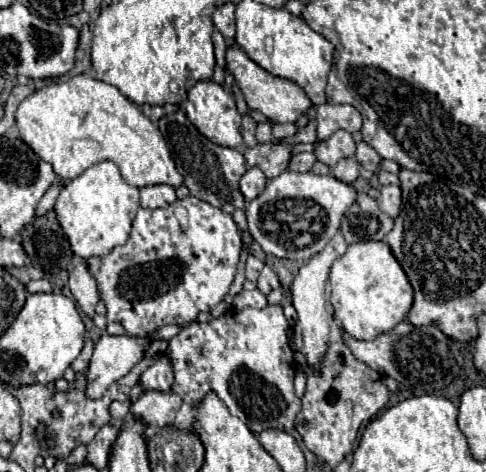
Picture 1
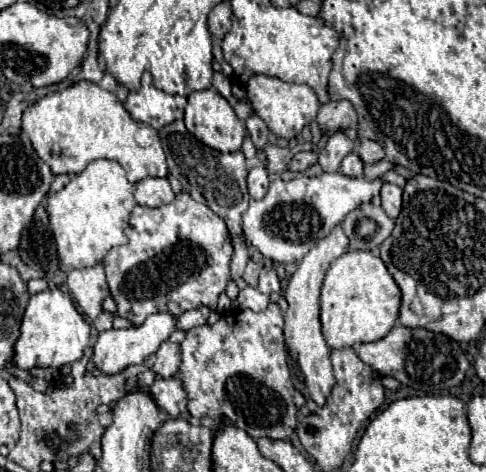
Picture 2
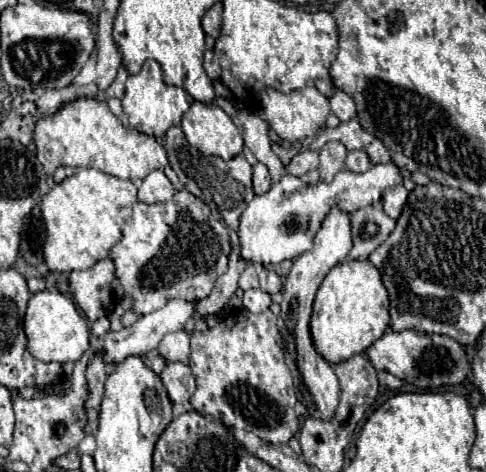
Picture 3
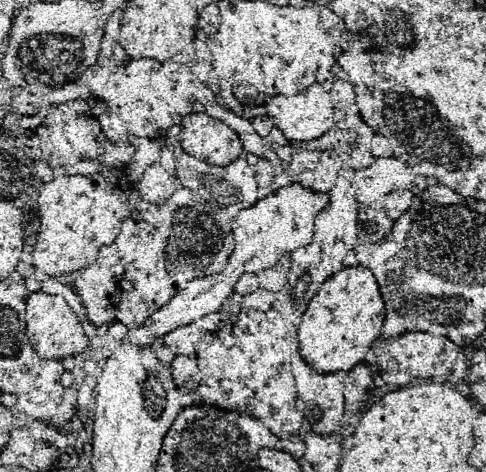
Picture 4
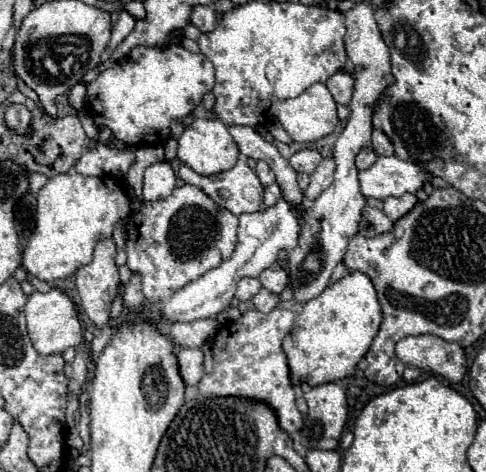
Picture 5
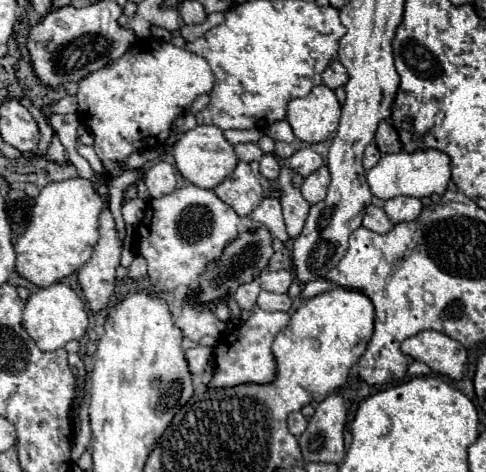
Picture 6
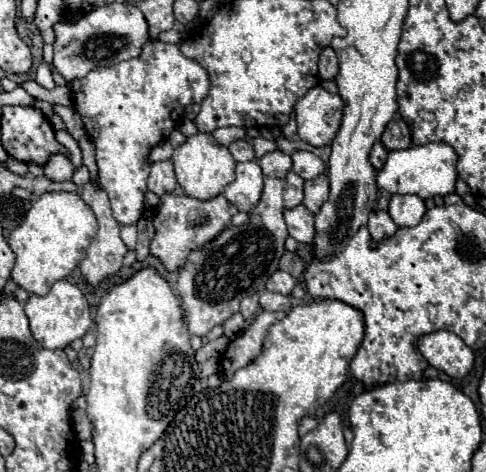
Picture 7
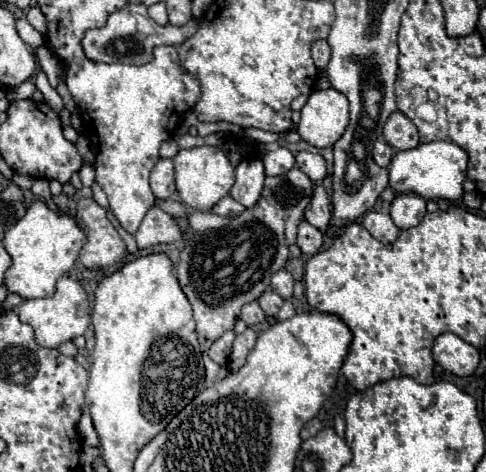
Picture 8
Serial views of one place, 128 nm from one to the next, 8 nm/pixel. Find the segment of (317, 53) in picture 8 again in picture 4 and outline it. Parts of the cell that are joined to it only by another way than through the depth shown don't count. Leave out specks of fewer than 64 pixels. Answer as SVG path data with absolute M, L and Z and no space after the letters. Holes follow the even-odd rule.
M336 80L334 86L332 86L328 92L330 92L332 104L334 104L338 110L350 114L359 114L356 104L354 103L354 100L356 100L356 90L354 90L354 86L352 86L350 82L346 82L346 80Z

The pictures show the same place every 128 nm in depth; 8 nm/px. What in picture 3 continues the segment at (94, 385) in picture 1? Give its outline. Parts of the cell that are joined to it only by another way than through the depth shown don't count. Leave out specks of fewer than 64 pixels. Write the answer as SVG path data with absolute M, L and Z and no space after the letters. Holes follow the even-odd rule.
M174 298L170 300L164 308L152 312L152 314L146 314L146 316L140 316L140 320L128 328L122 328L120 332L108 332L104 336L104 360L110 362L110 364L116 364L116 362L122 362L124 358L128 356L142 356L154 348L158 348L160 340L168 334L168 332L178 332L184 328L184 324L194 316L196 312L196 306L198 306L198 300L182 300L182 298Z

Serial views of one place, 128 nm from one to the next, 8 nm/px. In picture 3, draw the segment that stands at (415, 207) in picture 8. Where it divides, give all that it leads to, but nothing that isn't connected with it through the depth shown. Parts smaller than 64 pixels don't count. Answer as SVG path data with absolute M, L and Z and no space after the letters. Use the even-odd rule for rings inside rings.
M394 186L394 188L388 188L382 196L382 202L384 202L384 212L390 216L390 218L398 218L404 204L408 200L408 190L404 186Z

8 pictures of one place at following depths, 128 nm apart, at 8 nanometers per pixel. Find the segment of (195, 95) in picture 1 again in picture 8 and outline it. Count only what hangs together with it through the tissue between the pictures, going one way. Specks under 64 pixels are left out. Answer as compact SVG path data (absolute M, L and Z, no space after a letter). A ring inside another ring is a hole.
M200 146L190 150L180 150L174 156L174 170L176 170L176 188L180 200L186 208L194 208L200 212L210 212L224 196L230 194L234 184L234 166L230 160L220 152L218 146Z

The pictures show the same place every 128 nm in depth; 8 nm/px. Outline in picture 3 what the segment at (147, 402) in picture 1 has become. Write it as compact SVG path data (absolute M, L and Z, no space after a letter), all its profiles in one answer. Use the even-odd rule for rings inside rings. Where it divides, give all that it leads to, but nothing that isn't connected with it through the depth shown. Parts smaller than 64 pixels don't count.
M184 362L168 364L164 368L164 372L160 374L160 378L174 404L188 402L192 398L192 394L196 392L196 380L192 376L192 368L188 368L188 364L184 364Z

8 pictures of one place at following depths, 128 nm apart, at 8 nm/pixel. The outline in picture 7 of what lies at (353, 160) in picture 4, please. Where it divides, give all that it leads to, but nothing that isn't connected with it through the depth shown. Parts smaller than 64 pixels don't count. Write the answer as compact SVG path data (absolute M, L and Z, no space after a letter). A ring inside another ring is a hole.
M380 140L374 144L374 148L372 148L372 152L370 152L370 162L372 162L372 166L376 168L376 170L380 170L380 168L384 168L384 160L388 158L388 150L384 148L384 144L380 144Z

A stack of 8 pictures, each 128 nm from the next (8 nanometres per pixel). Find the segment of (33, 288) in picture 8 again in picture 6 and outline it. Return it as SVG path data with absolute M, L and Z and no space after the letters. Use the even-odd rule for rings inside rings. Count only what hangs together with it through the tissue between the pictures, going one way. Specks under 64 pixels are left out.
M72 178L44 186L34 200L30 224L14 244L18 254L16 272L38 288L46 288L76 272L90 260L98 242L98 214L102 208L104 200L94 192L90 180Z

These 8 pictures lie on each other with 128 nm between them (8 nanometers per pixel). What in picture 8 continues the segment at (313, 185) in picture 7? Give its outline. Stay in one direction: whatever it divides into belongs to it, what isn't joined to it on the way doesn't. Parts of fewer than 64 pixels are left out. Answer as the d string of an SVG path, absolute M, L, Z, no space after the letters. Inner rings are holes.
M316 186L314 188L314 198L310 202L310 206L306 208L306 220L320 228L320 232L328 232L328 226L330 226L330 202L328 202L328 196L324 192L322 186Z

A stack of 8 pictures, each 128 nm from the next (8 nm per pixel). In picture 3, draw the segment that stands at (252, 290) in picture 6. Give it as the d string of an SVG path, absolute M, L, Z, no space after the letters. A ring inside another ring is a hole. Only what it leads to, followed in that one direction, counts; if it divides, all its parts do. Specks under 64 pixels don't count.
M252 264L246 266L246 270L240 274L240 280L238 280L238 286L246 292L246 290L252 290L252 288L258 288L258 274L256 274L256 268Z

